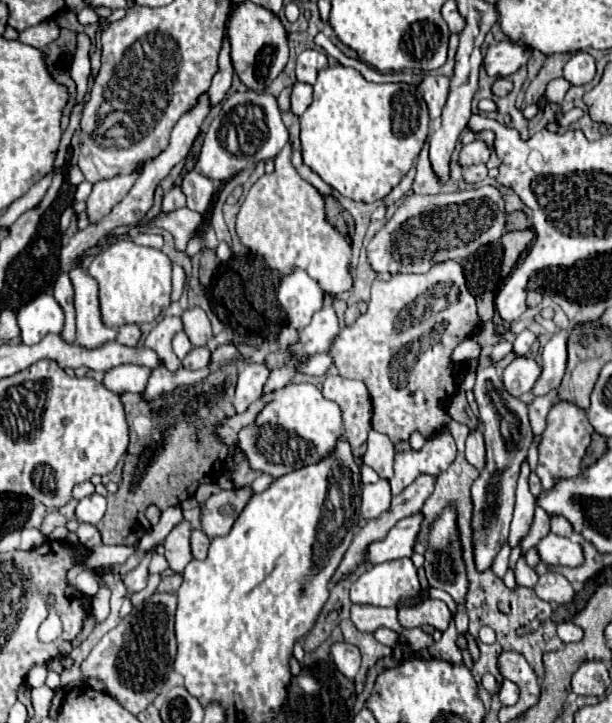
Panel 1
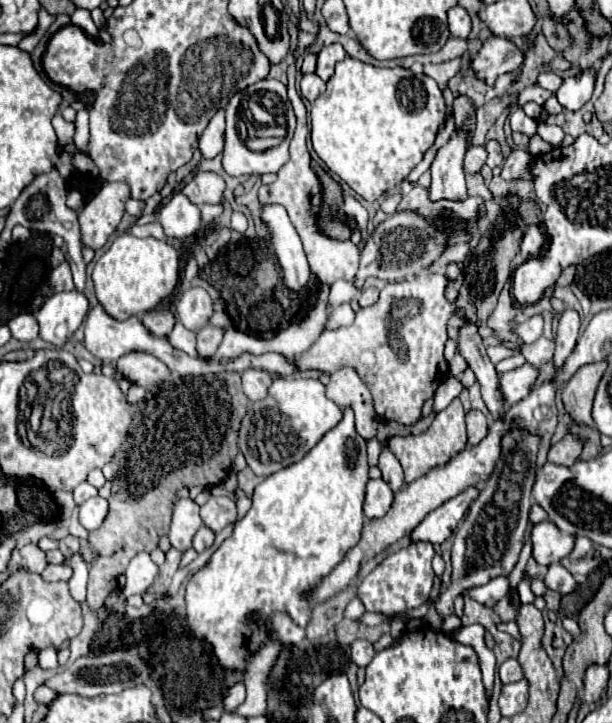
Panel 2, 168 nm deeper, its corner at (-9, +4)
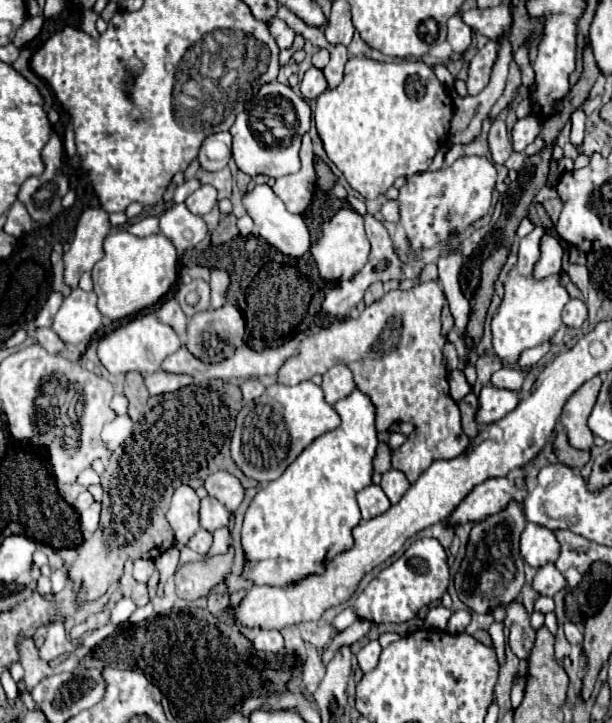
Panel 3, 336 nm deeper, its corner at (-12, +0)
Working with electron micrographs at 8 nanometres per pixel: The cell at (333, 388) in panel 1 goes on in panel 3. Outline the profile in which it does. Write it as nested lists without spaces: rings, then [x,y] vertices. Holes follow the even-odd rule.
[[[332,365],[324,375],[322,375],[322,391],[324,391],[324,399],[334,405],[336,401],[344,399],[346,395],[350,395],[356,389],[356,383],[352,379],[352,373],[348,371],[346,365]]]

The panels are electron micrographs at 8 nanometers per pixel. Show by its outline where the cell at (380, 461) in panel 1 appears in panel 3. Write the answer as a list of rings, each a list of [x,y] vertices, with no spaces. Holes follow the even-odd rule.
[[[390,469],[388,473],[382,475],[382,483],[380,483],[380,487],[384,489],[386,497],[388,497],[390,503],[394,505],[394,503],[398,503],[400,497],[406,493],[406,489],[410,487],[410,483],[408,483],[408,479],[404,477],[402,471]]]

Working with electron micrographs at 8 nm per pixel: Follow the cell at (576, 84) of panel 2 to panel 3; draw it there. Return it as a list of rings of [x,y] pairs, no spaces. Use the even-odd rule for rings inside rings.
[[[582,109],[572,113],[572,133],[570,133],[570,143],[574,147],[580,147],[584,143],[584,135],[586,135],[586,115]]]

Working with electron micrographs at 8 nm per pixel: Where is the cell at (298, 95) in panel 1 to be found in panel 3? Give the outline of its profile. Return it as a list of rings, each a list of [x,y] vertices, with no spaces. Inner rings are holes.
[[[310,67],[310,69],[304,73],[304,77],[302,77],[300,89],[302,89],[302,97],[304,97],[306,101],[316,99],[320,93],[324,93],[324,91],[328,89],[328,85],[326,85],[326,79],[324,79],[322,69]]]

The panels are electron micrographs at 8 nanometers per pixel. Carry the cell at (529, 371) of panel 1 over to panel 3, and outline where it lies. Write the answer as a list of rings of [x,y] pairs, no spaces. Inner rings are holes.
[[[492,385],[482,387],[482,391],[478,395],[476,423],[478,425],[488,425],[488,423],[494,423],[494,421],[506,417],[510,411],[516,409],[518,401],[520,401],[520,397],[514,391],[496,389]]]

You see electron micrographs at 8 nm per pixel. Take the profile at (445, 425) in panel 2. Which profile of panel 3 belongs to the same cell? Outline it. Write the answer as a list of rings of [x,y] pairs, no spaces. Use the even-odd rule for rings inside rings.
[[[436,281],[420,283],[406,291],[392,289],[382,299],[368,305],[358,319],[346,317],[334,321],[332,325],[322,327],[314,335],[306,337],[300,343],[298,353],[288,357],[278,369],[278,383],[296,385],[316,373],[322,375],[324,371],[328,371],[330,363],[346,365],[354,375],[356,387],[370,395],[376,407],[376,427],[390,427],[396,421],[406,421],[414,423],[415,431],[421,433],[421,439],[412,439],[412,435],[408,435],[402,447],[392,455],[392,467],[402,471],[410,484],[414,484],[434,461],[453,459],[462,454],[470,444],[469,437],[462,431],[457,402],[448,393],[448,371],[442,359],[442,347],[446,339],[440,333],[440,311],[444,303],[446,299],[442,287]]]

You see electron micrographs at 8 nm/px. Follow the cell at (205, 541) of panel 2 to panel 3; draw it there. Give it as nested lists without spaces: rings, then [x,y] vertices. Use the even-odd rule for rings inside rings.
[[[200,529],[196,535],[192,535],[190,539],[188,539],[188,543],[186,543],[190,549],[194,549],[194,551],[198,551],[198,553],[208,553],[208,549],[210,549],[210,545],[212,545],[212,533],[210,531],[206,531],[206,529]]]

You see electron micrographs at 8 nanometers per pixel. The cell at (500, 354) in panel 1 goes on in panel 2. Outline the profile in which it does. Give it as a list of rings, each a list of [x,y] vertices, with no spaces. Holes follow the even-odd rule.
[[[517,353],[517,355],[513,355],[513,357],[507,357],[507,359],[499,361],[495,367],[497,367],[499,373],[505,373],[505,371],[511,371],[511,369],[519,367],[521,363],[525,363],[525,357],[523,357],[521,353]]]

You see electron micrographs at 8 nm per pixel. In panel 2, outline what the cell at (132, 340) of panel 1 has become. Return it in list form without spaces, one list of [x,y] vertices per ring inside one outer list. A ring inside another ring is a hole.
[[[151,311],[143,315],[143,325],[153,337],[163,337],[171,331],[175,317],[169,311]]]

